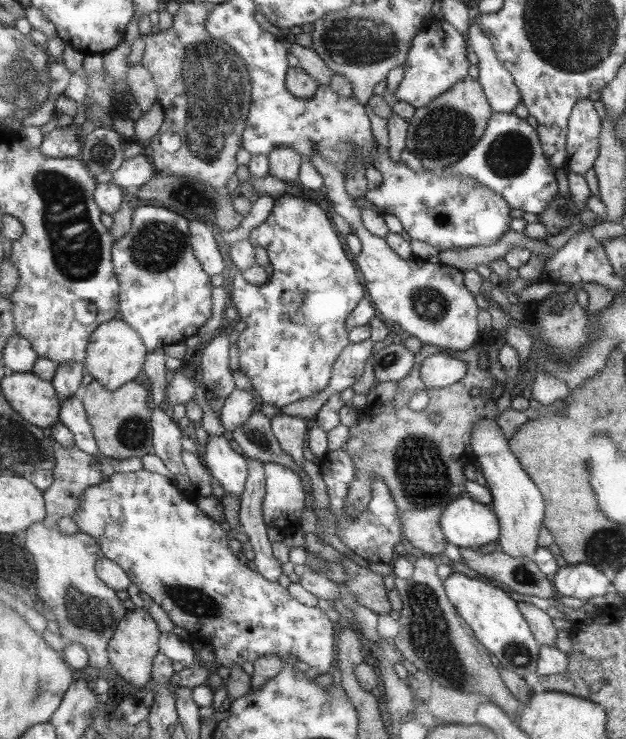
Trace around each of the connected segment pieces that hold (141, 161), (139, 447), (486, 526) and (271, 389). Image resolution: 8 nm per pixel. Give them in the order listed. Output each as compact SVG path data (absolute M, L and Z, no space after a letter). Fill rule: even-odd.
M149 154L137 155L125 161L113 172L113 183L118 186L139 185L148 183L157 174L150 161Z
M94 379L88 384L82 402L88 422L92 425L99 452L104 456L122 460L152 453L152 410L148 408L148 390L142 384L130 381L112 391L106 389L101 381Z
M468 495L454 500L454 503L446 508L441 517L441 528L444 530L446 541L459 548L482 547L484 544L497 543L501 537L501 521L498 520L497 514L490 506L474 501Z
M291 194L282 195L282 197L274 200L273 208L266 217L266 220L260 226L252 229L248 239L254 248L260 246L260 248L266 249L269 261L272 267L274 267L274 274L270 276L270 279L266 283L256 286L255 284L246 282L240 270L234 270L234 281L229 303L236 308L240 321L246 322L247 326L233 341L238 345L239 369L250 378L253 389L262 397L262 404L270 403L275 408L280 409L289 406L289 404L296 403L297 400L309 399L310 396L316 396L318 392L324 391L329 386L330 379L332 378L333 364L336 362L338 356L341 355L344 348L350 343L350 330L348 328L349 315L352 314L354 308L358 306L358 303L364 299L367 290L364 290L364 286L358 282L358 278L356 278L356 266L348 260L348 256L346 256L344 248L342 248L340 236L338 236L336 228L332 226L328 214L318 204L312 201L306 202L306 199L294 197Z

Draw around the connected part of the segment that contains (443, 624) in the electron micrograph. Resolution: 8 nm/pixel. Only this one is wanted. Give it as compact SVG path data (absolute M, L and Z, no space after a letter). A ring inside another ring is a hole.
M418 553L412 577L394 578L395 589L402 599L396 648L416 668L424 670L431 680L444 678L447 684L452 684L452 688L482 693L517 722L520 718L520 714L516 712L518 700L505 684L504 678L496 672L488 650L477 639L473 628L466 624L457 608L450 602L445 592L445 584L438 578L437 568L432 555Z

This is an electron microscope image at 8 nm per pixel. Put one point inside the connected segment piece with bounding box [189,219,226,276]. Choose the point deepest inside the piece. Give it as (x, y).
(205, 247)

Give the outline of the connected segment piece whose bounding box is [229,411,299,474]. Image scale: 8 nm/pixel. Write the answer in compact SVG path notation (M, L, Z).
M253 411L245 424L236 427L229 436L248 458L284 465L285 468L292 469L298 474L299 466L282 450L278 439L274 436L271 418L261 411Z

